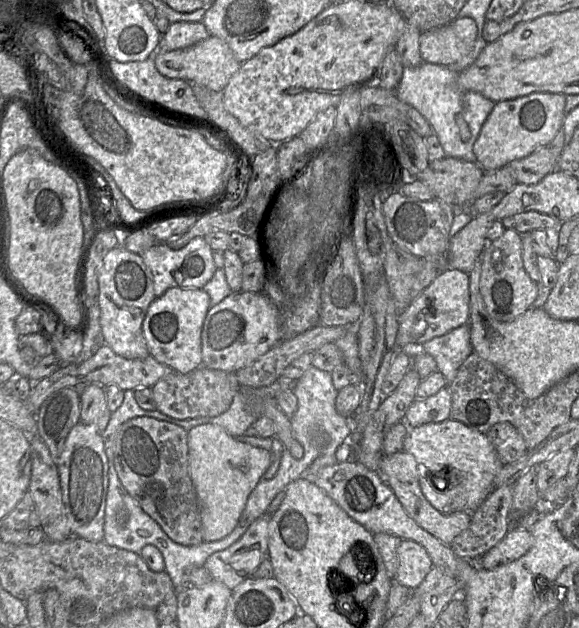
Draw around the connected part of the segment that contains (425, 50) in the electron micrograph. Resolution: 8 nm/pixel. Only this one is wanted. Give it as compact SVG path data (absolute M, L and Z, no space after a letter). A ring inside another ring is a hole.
M456 18L445 26L421 32L420 56L423 62L450 66L473 49L477 26L471 18Z

